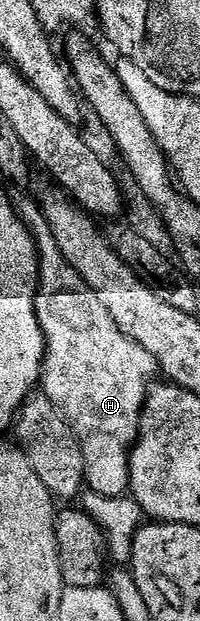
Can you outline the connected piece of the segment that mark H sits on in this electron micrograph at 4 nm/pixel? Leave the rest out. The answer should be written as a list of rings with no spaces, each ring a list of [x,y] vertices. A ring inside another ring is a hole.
[[[36,203],[20,205],[19,215],[37,242],[37,323],[45,331],[46,342],[43,394],[61,411],[61,415],[72,424],[77,433],[77,440],[83,450],[88,491],[103,494],[107,498],[126,495],[129,492],[129,456],[137,442],[137,435],[141,432],[141,412],[145,409],[145,396],[158,375],[158,362],[151,358],[151,354],[147,354],[147,350],[131,342],[131,338],[127,338],[119,326],[115,326],[111,314],[107,314],[107,309],[103,307],[103,302],[99,302],[87,282],[75,274],[75,270],[63,258],[59,246],[55,246],[40,207]]]

